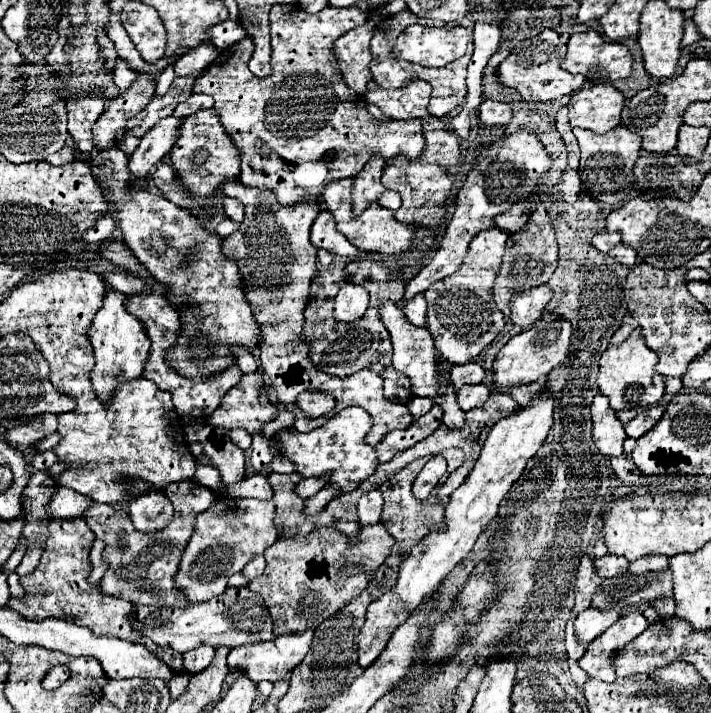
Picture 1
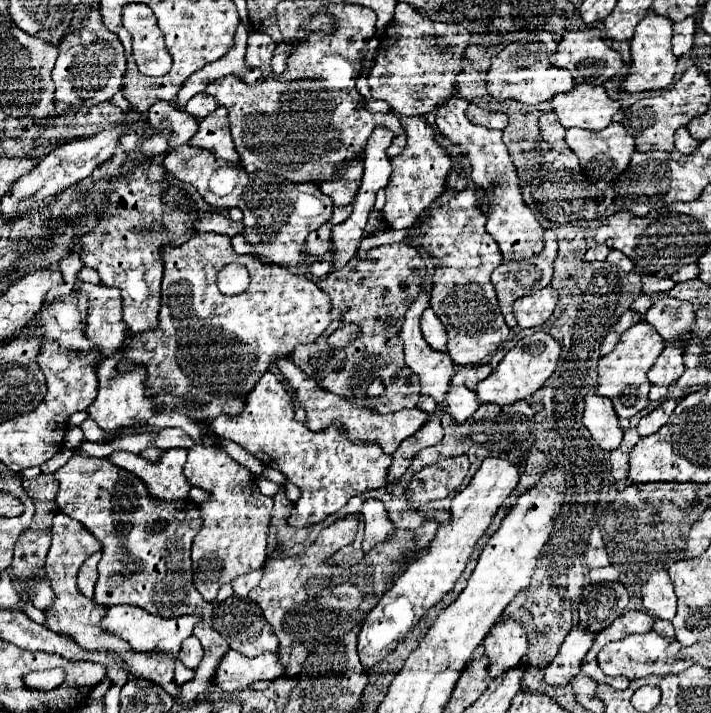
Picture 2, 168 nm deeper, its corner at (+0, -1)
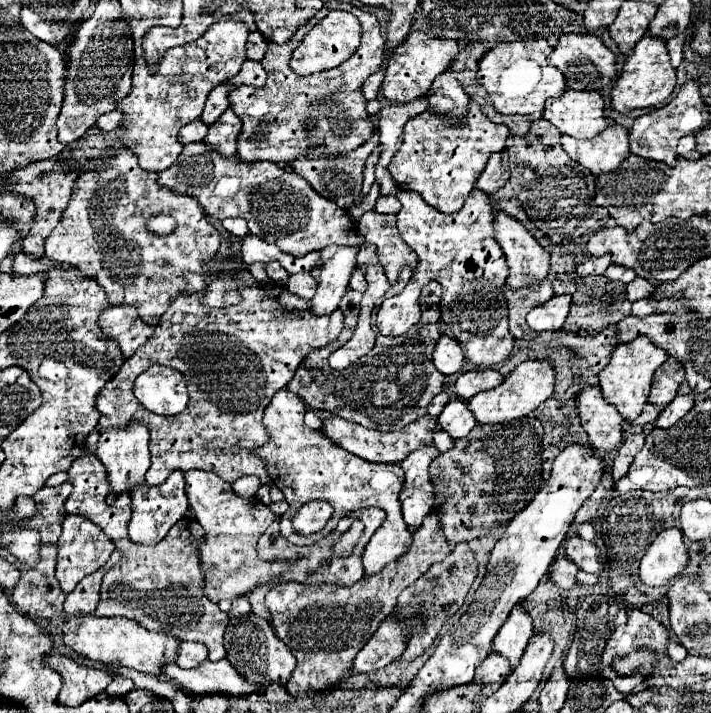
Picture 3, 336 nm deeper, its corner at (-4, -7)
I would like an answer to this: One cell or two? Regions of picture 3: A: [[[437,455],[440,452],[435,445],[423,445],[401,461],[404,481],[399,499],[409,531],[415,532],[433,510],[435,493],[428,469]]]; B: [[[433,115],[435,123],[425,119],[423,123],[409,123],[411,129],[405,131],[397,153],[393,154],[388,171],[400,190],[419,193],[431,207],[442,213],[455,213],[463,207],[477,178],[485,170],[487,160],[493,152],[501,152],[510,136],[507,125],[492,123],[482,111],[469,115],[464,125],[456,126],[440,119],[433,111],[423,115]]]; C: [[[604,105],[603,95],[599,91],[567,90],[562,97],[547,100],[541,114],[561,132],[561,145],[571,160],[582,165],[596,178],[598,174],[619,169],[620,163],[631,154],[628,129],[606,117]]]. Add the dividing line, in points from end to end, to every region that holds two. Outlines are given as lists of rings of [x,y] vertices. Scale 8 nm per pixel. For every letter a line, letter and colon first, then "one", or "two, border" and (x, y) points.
A: one
B: one
C: two, border (614, 123), (590, 138), (581, 139), (562, 134)

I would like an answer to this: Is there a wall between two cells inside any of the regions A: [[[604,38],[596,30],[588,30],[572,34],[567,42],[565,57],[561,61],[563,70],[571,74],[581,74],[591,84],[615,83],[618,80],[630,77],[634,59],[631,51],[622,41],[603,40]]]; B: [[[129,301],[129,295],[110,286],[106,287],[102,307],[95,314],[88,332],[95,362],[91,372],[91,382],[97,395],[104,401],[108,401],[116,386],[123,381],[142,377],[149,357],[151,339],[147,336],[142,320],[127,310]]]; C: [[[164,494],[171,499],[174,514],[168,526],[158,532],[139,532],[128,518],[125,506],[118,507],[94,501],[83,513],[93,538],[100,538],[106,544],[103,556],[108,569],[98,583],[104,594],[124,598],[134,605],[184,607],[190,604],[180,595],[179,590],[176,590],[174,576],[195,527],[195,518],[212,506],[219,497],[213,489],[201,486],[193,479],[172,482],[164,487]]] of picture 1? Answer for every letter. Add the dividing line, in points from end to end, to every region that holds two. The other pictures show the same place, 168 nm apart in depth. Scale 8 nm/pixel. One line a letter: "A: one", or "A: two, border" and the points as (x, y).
A: one
B: one
C: one

